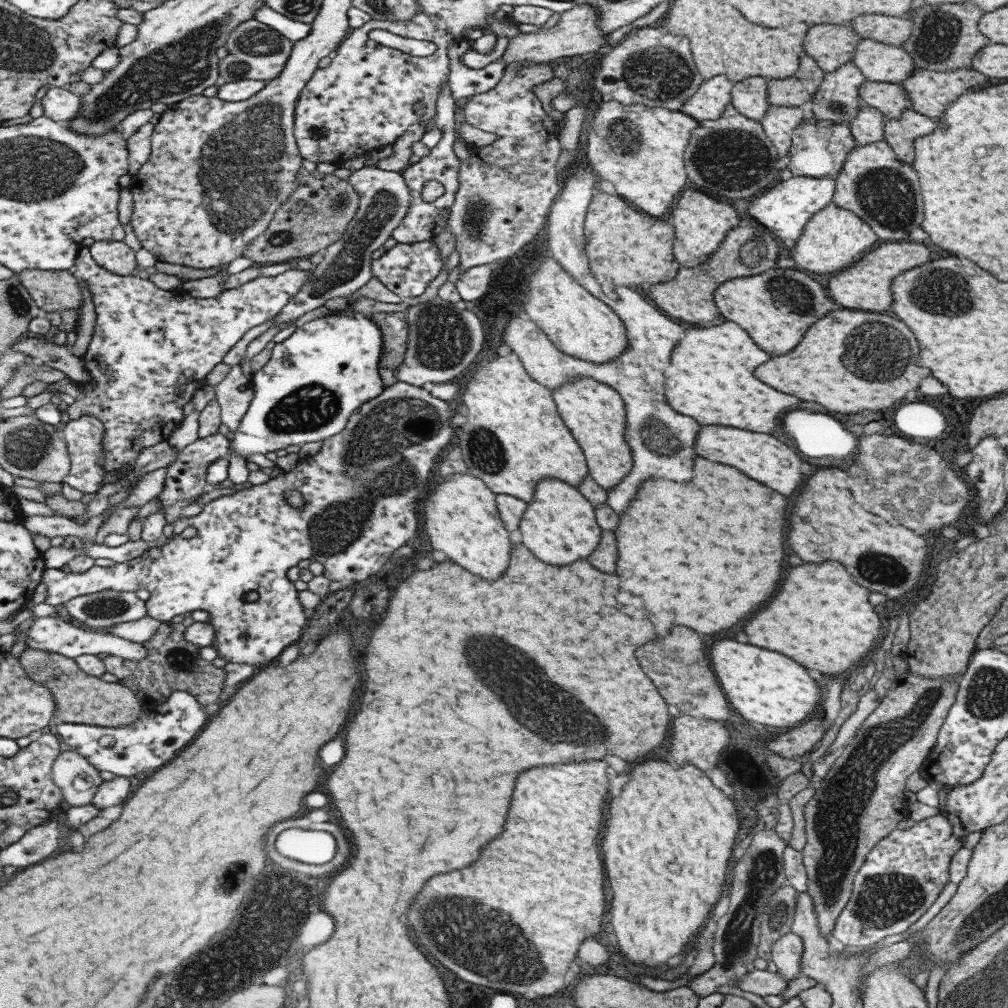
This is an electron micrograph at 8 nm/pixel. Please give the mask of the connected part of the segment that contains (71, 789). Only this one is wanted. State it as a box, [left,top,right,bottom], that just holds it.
[53,749,105,807]

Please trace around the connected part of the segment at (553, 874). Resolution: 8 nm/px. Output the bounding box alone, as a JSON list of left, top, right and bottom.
[405,760,609,1000]

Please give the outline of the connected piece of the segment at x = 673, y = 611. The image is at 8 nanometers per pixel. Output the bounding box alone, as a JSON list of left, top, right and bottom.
[613,458,787,634]

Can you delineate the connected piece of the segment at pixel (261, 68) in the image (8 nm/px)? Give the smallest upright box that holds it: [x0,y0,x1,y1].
[217,19,293,86]

